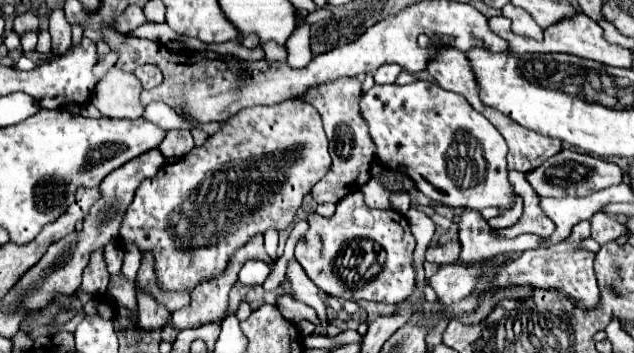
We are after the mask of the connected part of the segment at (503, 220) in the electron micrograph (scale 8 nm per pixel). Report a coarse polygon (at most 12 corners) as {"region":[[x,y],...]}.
{"region":[[516,194],[514,208],[498,208],[498,216],[488,220],[494,228],[514,224],[522,214],[522,196]]}

